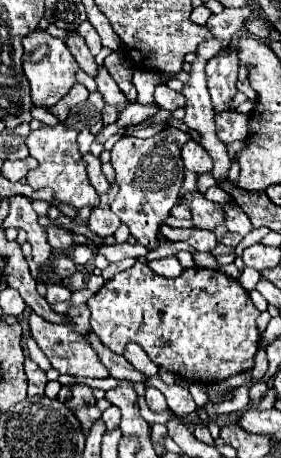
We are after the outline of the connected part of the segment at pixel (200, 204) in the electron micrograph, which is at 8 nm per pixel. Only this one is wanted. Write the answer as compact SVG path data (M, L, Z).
M187 192L181 202L191 208L195 226L205 228L205 230L213 230L217 224L225 224L225 218L221 212L223 206L209 202L201 192Z

